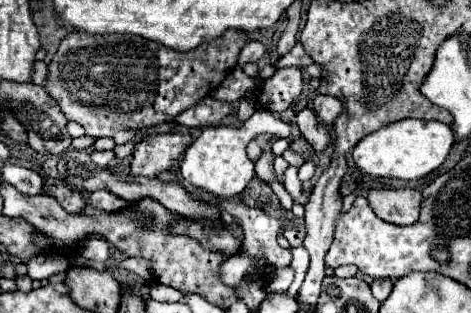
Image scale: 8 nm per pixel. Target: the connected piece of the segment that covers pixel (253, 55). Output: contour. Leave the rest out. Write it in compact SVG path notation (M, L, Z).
M250 40L250 42L242 48L242 52L240 52L238 66L244 66L244 64L248 64L248 62L258 62L258 60L262 58L262 54L264 54L264 52L266 52L264 44Z

